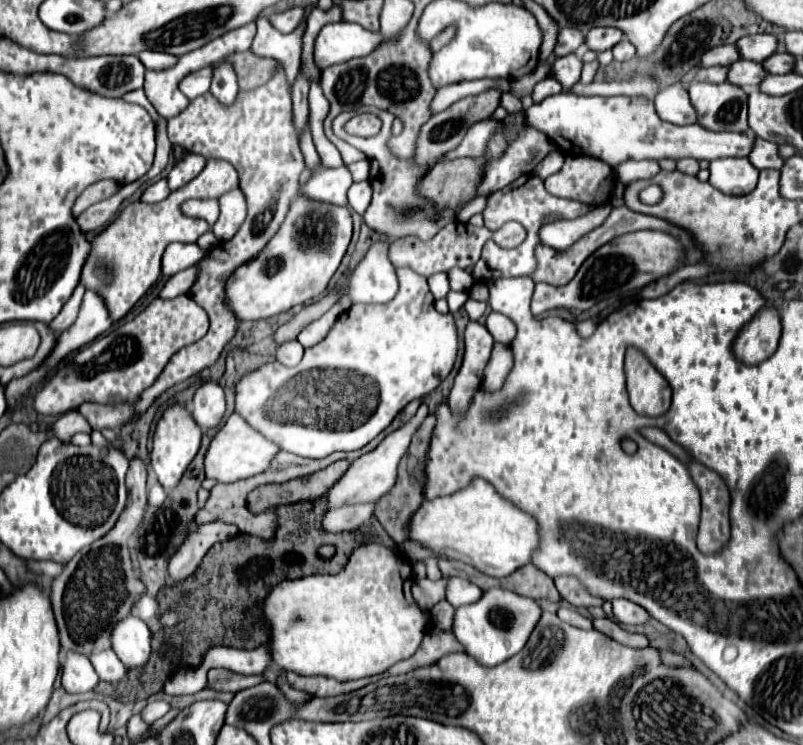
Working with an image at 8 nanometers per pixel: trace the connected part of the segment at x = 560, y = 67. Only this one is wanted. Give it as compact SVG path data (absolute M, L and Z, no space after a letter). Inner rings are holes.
M571 53L555 59L555 63L551 65L551 75L563 85L563 89L571 89L581 77L581 67L583 63L577 59L575 53Z

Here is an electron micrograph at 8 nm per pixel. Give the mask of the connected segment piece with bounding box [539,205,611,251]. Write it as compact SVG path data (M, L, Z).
M601 205L593 211L589 211L585 217L577 217L571 221L555 221L549 223L547 229L539 229L539 237L545 245L563 251L567 247L571 247L579 237L583 237L585 233L593 231L597 225L601 225L607 215L611 213L611 205Z

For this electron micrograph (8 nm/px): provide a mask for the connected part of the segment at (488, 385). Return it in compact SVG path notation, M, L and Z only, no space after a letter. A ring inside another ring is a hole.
M495 345L493 347L493 355L485 367L483 373L483 385L489 391L497 391L503 387L505 383L505 375L511 369L511 349L509 345Z

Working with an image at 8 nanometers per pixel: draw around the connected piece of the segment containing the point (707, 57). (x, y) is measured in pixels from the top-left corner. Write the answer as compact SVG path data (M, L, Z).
M721 45L717 49L709 49L707 53L701 55L699 67L713 67L713 65L729 67L737 59L739 59L739 51L735 49L735 45Z

